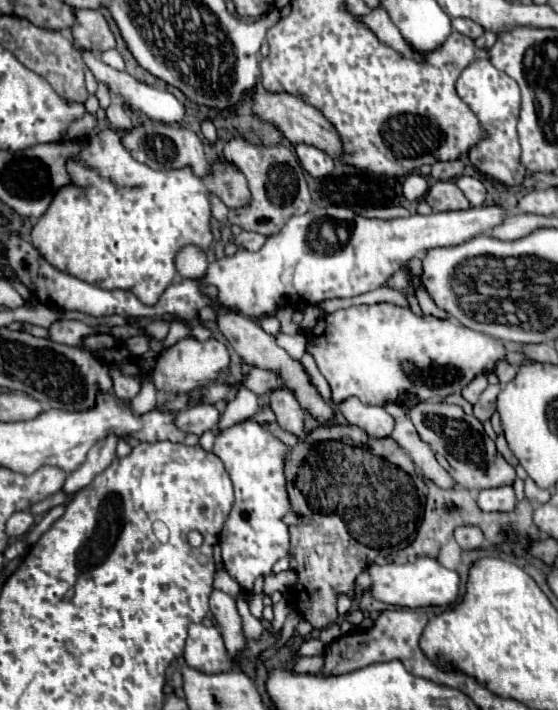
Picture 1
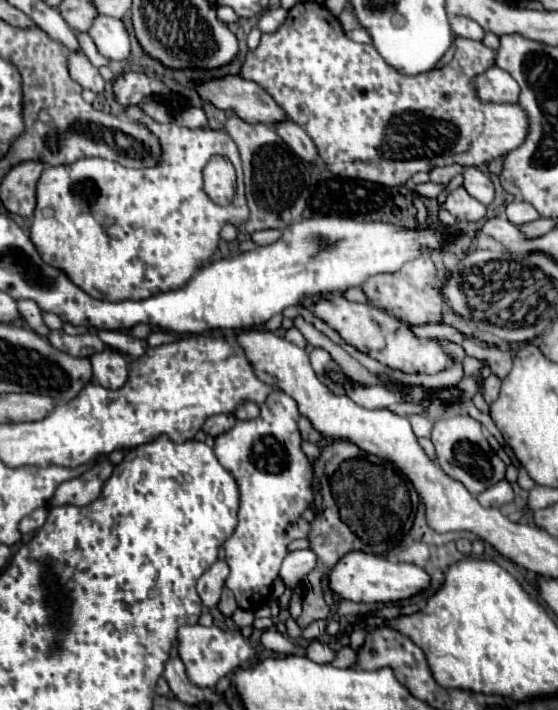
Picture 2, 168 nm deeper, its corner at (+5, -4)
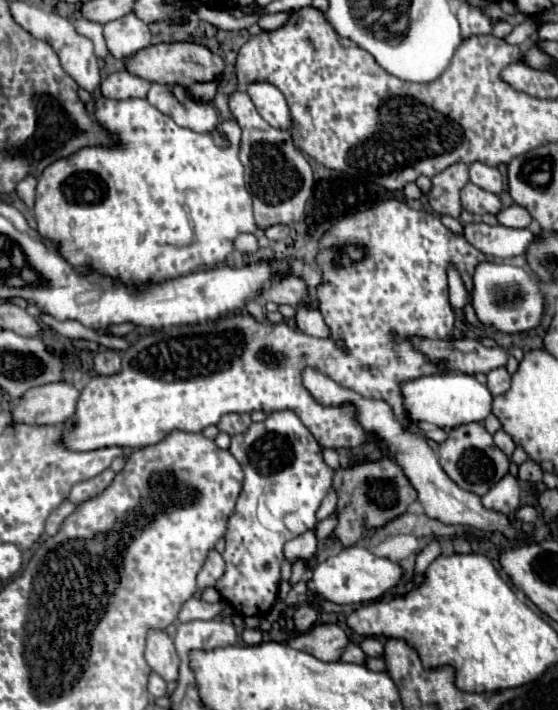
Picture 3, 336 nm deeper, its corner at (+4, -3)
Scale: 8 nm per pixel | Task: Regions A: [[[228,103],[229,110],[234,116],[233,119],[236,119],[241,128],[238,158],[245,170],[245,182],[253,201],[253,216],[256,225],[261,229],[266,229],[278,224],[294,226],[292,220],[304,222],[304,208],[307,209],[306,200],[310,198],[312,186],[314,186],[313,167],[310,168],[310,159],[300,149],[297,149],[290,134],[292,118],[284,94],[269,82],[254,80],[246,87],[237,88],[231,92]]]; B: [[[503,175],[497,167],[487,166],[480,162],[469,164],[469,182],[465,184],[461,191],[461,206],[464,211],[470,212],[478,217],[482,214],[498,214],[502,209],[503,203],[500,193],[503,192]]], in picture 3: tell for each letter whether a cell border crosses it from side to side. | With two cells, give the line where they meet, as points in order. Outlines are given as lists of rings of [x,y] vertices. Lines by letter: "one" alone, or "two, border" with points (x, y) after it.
A: two, border (244, 88), (255, 109), (271, 125), (289, 131)
B: two, border (469, 181), (484, 189), (498, 195)

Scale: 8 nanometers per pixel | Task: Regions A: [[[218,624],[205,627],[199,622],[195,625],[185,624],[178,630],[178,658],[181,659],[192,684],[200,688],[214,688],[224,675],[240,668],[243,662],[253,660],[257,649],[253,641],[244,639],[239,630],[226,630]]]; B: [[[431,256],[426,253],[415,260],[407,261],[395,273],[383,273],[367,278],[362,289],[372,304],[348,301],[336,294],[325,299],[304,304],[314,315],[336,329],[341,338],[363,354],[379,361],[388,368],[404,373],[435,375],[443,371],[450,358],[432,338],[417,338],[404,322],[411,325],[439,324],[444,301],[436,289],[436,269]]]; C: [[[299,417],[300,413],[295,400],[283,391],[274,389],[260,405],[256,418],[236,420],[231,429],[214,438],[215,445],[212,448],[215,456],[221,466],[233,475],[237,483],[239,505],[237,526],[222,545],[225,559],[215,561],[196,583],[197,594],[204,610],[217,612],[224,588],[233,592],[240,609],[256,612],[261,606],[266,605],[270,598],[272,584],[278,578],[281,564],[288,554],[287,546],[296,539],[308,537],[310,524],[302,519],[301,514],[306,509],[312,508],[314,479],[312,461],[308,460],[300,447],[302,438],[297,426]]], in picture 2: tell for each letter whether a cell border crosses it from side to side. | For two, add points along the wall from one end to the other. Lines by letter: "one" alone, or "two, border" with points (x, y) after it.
A: one
B: two, border (371, 305), (397, 317), (403, 322)
C: two, border (224, 559), (229, 570), (224, 581), (226, 587)

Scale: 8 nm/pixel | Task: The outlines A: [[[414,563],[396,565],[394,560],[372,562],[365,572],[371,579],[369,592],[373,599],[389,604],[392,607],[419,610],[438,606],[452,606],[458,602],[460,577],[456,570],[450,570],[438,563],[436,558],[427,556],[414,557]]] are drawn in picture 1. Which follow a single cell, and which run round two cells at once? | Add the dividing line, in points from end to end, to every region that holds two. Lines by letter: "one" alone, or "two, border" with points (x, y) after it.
A: one

